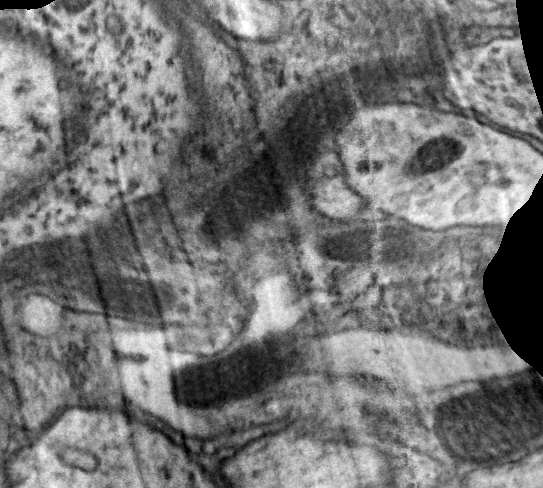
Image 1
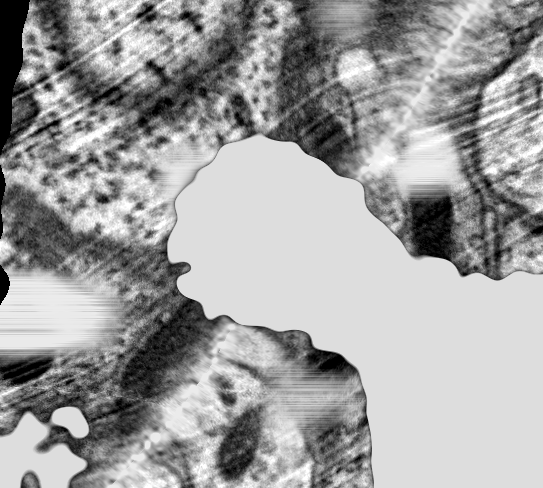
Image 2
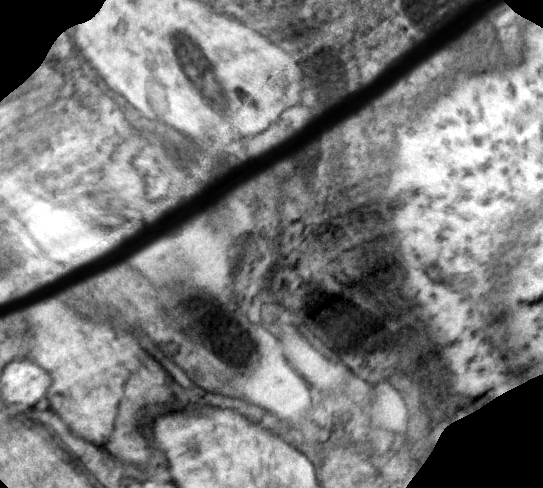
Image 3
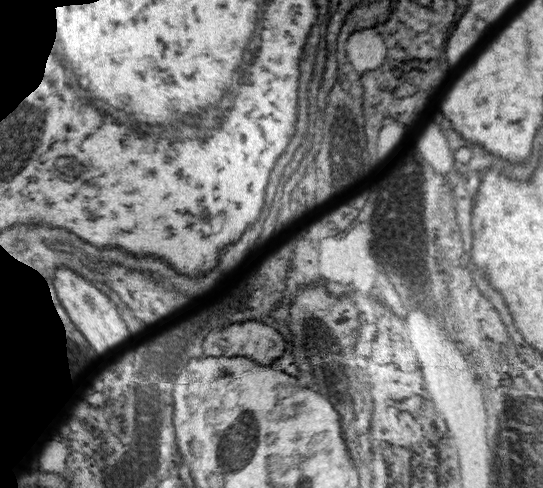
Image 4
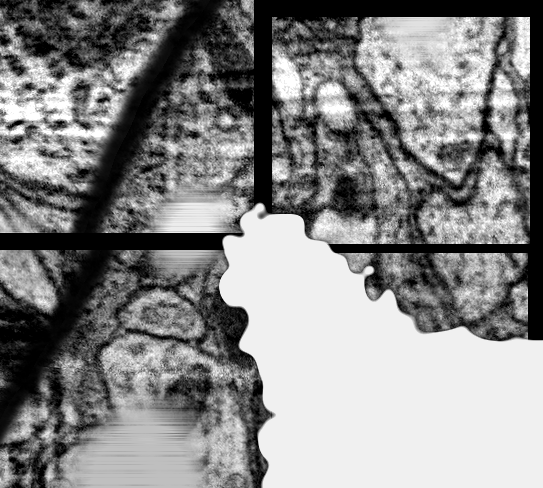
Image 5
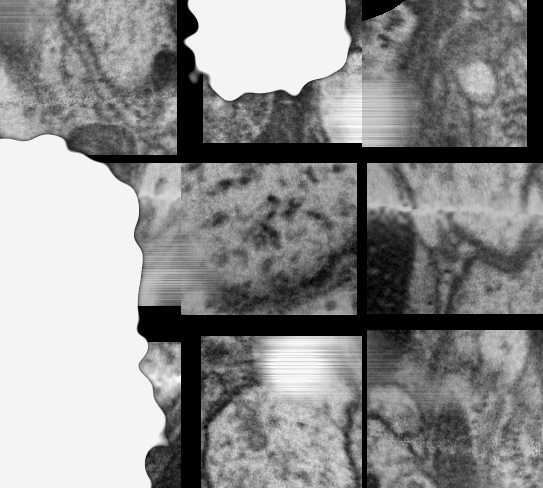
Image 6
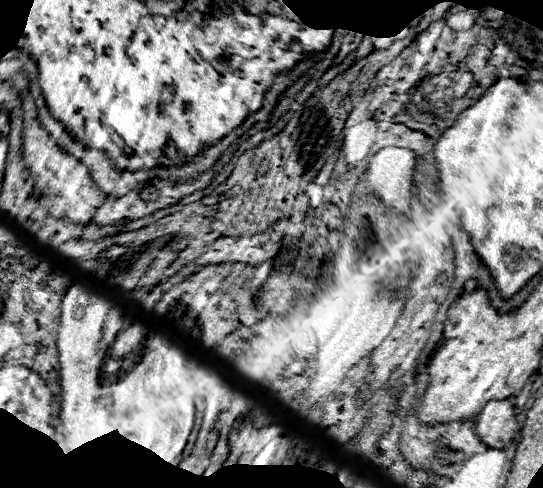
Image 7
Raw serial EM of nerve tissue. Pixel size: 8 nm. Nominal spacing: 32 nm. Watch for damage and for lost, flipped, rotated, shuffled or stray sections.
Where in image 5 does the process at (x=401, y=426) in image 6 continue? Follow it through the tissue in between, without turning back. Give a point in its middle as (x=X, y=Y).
(x=160, y=311)

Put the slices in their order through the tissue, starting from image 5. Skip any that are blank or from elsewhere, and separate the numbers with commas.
5, 7, 3, 2, 1, 4, 6

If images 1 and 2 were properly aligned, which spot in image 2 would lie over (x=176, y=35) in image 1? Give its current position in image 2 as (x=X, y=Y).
(x=73, y=240)

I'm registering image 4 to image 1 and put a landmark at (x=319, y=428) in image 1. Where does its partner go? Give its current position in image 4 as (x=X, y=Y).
(x=488, y=286)

